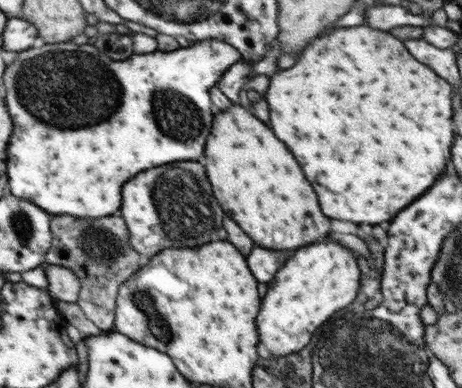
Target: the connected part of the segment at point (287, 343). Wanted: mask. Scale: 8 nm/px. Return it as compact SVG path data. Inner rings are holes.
M317 242L295 250L289 262L285 262L285 270L281 270L273 282L267 282L267 294L263 296L265 306L261 306L261 314L257 314L257 334L261 334L261 344L265 350L273 357L287 357L304 348L321 323L330 318L333 312L344 309L355 300L359 292L360 274L359 264L355 264L349 250L339 244Z

